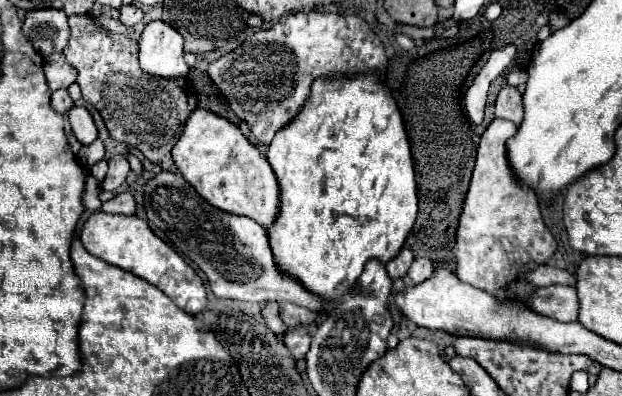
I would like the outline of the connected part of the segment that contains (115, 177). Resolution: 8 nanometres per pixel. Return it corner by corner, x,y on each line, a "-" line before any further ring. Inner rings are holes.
114,154
112,160
108,162
108,166
110,168
106,172
106,178
102,180
102,190
114,192
124,184
124,180
126,180
126,176
130,172
130,166
128,166
126,156
122,156
122,154

